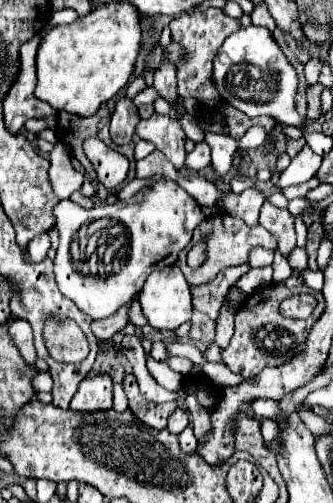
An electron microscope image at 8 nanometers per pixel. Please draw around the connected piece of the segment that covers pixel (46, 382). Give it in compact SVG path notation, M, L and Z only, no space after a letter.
M48 371L38 373L38 375L34 377L32 385L34 385L34 389L36 389L36 391L51 392L53 388L53 380L52 377L50 377L50 373Z

